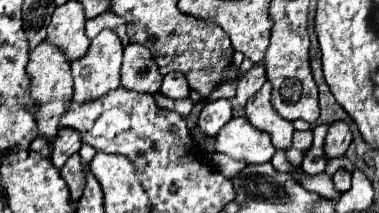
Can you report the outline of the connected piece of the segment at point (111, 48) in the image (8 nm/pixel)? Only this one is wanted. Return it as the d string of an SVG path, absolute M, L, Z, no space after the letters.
M103 30L89 46L87 54L79 60L71 62L71 72L73 72L73 100L75 102L89 102L97 100L99 96L105 96L111 90L117 90L119 84L119 68L123 60L123 46L121 40L115 32Z

